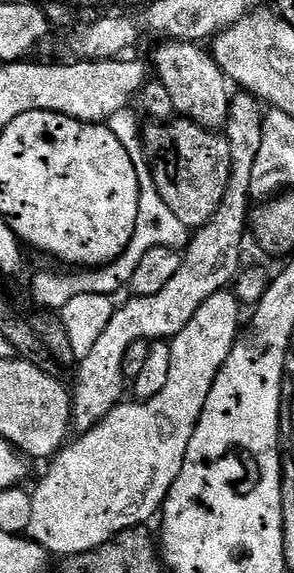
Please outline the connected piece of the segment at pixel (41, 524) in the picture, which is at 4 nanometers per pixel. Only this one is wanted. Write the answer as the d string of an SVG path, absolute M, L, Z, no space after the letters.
M232 289L215 292L215 296L206 300L203 308L191 316L191 324L172 338L171 372L167 372L163 392L154 398L122 401L98 426L91 427L75 442L70 441L61 447L48 463L49 471L42 476L41 483L32 487L28 537L48 550L50 555L72 556L99 548L119 532L152 523L152 518L154 521L160 515L165 498L183 468L187 444L191 444L199 416L203 416L203 404L207 404L207 396L211 396L211 384L215 384L215 376L219 376L223 364L227 364L227 356L231 356L231 348L237 343L243 326L241 310L242 303L237 301Z

